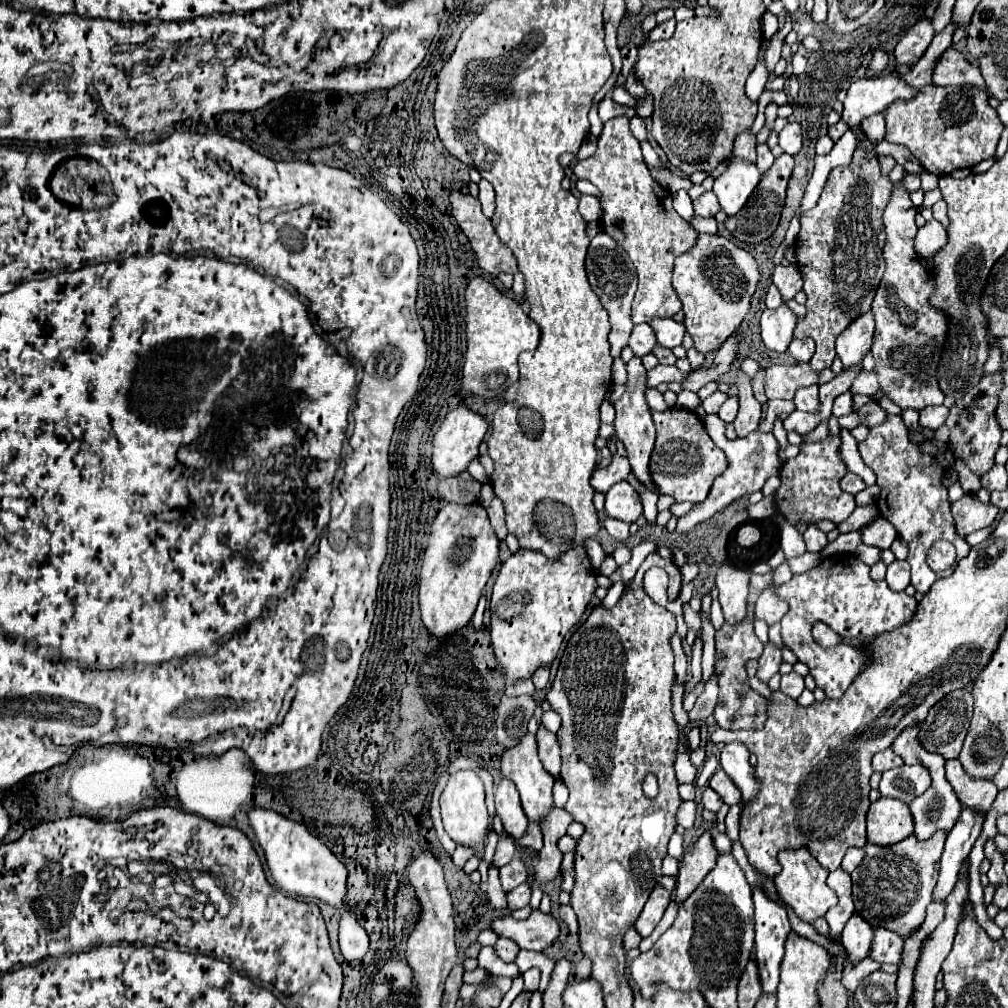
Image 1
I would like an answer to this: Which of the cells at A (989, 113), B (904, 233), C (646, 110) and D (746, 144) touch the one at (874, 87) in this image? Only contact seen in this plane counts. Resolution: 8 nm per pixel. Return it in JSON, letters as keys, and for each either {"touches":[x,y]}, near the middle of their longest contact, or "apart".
{"A":{"touches":[903,101]},"B":"apart","C":"apart","D":"apart"}

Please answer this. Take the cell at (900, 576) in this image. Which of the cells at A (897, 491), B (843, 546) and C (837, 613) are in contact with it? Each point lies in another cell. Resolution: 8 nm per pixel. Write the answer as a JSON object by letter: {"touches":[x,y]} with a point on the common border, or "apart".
{"A":{"touches":[910,569]},"B":"apart","C":{"touches":[891,588]}}

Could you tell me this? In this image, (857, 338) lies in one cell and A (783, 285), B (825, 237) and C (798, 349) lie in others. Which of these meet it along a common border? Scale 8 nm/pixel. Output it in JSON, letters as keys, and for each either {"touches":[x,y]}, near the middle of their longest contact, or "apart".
{"A":"apart","B":{"touches":[844,330]},"C":"apart"}

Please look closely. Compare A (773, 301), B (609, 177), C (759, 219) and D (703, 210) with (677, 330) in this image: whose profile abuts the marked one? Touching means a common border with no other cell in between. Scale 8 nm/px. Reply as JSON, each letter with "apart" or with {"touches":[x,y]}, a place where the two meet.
{"A":"apart","B":{"touches":[659,318]},"C":"apart","D":"apart"}

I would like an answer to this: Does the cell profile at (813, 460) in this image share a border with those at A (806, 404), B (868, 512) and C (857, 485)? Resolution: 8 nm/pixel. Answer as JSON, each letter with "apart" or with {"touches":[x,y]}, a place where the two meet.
{"A":"apart","B":{"touches":[848,516]},"C":{"touches":[842,489]}}

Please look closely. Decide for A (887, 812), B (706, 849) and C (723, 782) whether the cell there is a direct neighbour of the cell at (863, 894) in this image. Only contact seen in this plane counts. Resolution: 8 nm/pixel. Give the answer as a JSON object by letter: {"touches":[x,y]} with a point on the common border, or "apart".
{"A":{"touches":[890,843]},"B":"apart","C":"apart"}

